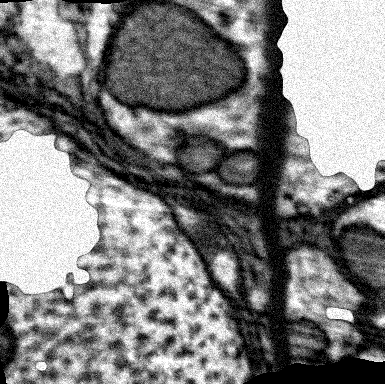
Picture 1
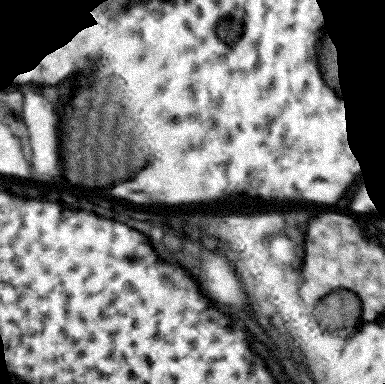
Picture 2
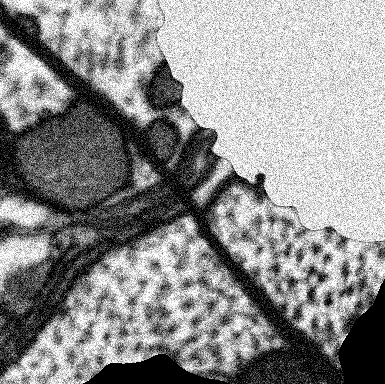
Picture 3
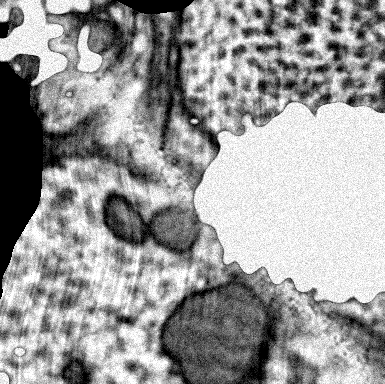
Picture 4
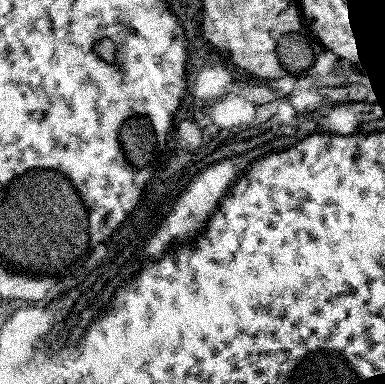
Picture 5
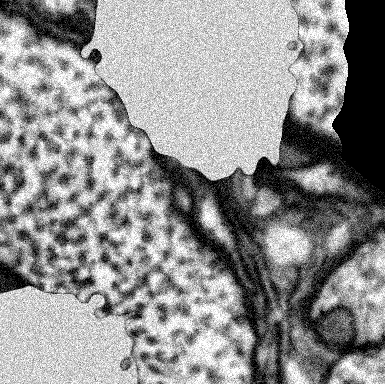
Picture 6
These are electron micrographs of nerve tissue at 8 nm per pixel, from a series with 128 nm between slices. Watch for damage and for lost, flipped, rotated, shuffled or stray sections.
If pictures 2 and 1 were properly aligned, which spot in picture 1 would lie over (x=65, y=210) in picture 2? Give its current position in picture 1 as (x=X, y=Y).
(x=90, y=149)

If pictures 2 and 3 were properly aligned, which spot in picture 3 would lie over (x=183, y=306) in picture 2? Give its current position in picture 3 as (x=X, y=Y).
(x=249, y=227)

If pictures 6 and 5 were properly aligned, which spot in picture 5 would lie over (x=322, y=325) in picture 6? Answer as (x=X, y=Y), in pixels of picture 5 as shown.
(x=292, y=59)

